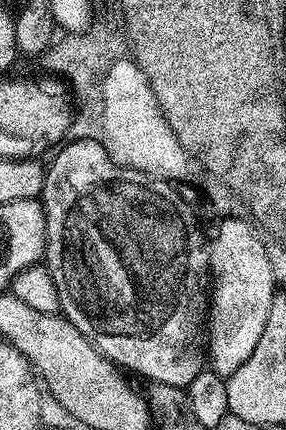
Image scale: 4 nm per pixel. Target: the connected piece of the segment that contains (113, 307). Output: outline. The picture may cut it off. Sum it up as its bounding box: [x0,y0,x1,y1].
[40,139,211,388]

